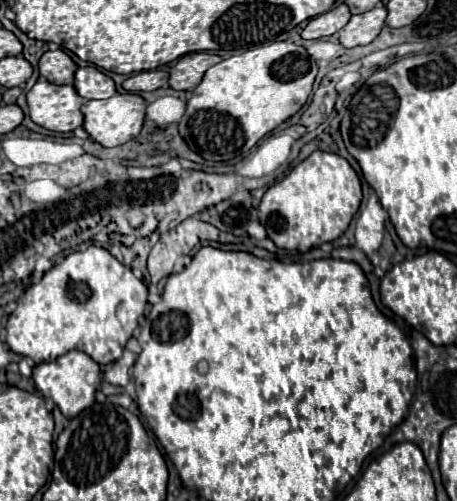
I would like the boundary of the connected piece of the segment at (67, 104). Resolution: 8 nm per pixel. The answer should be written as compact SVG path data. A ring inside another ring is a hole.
M39 78L35 86L27 92L29 116L39 126L51 132L73 132L83 124L81 104L85 100L69 84L59 86L51 84L45 78Z

